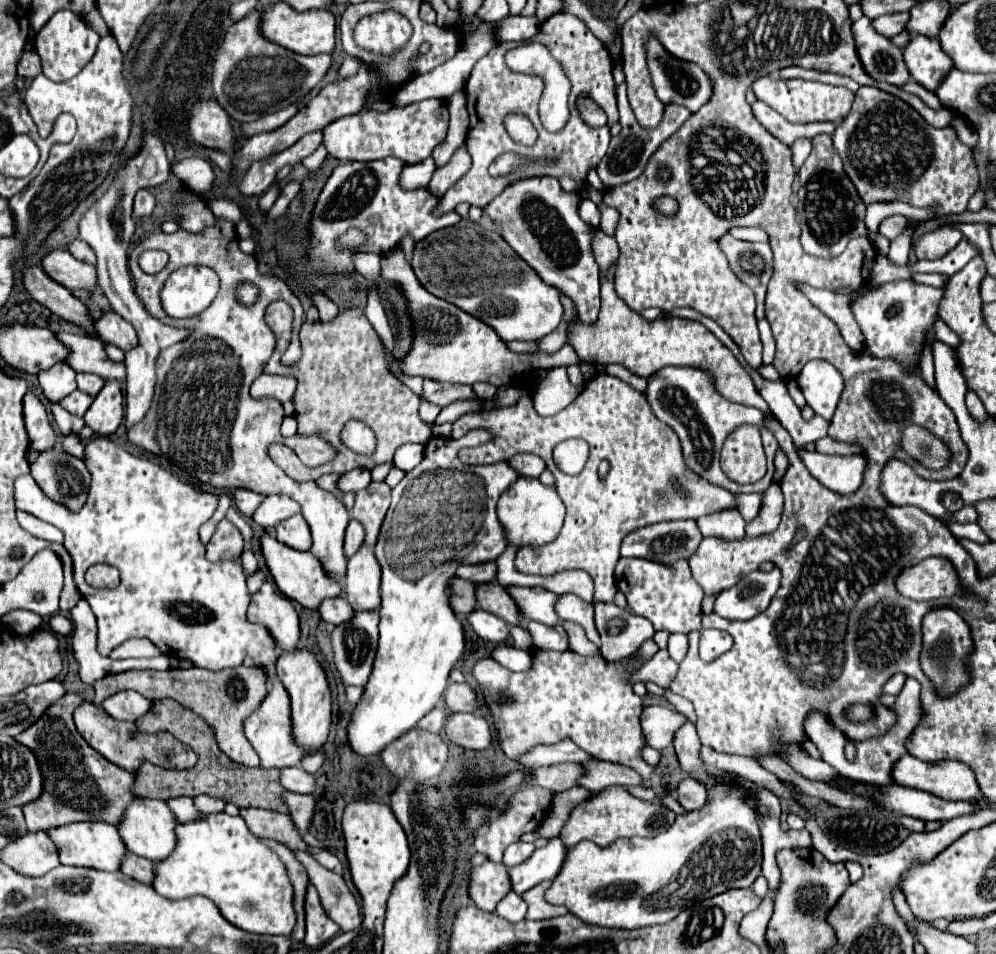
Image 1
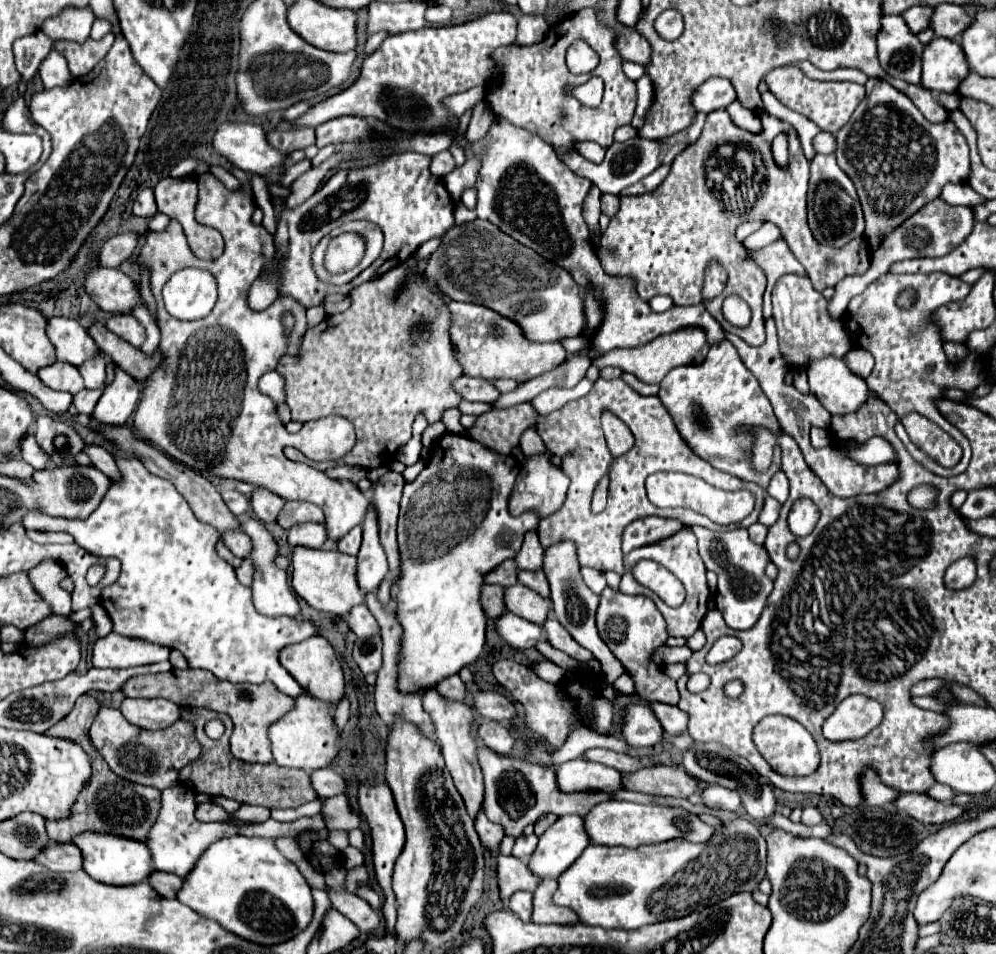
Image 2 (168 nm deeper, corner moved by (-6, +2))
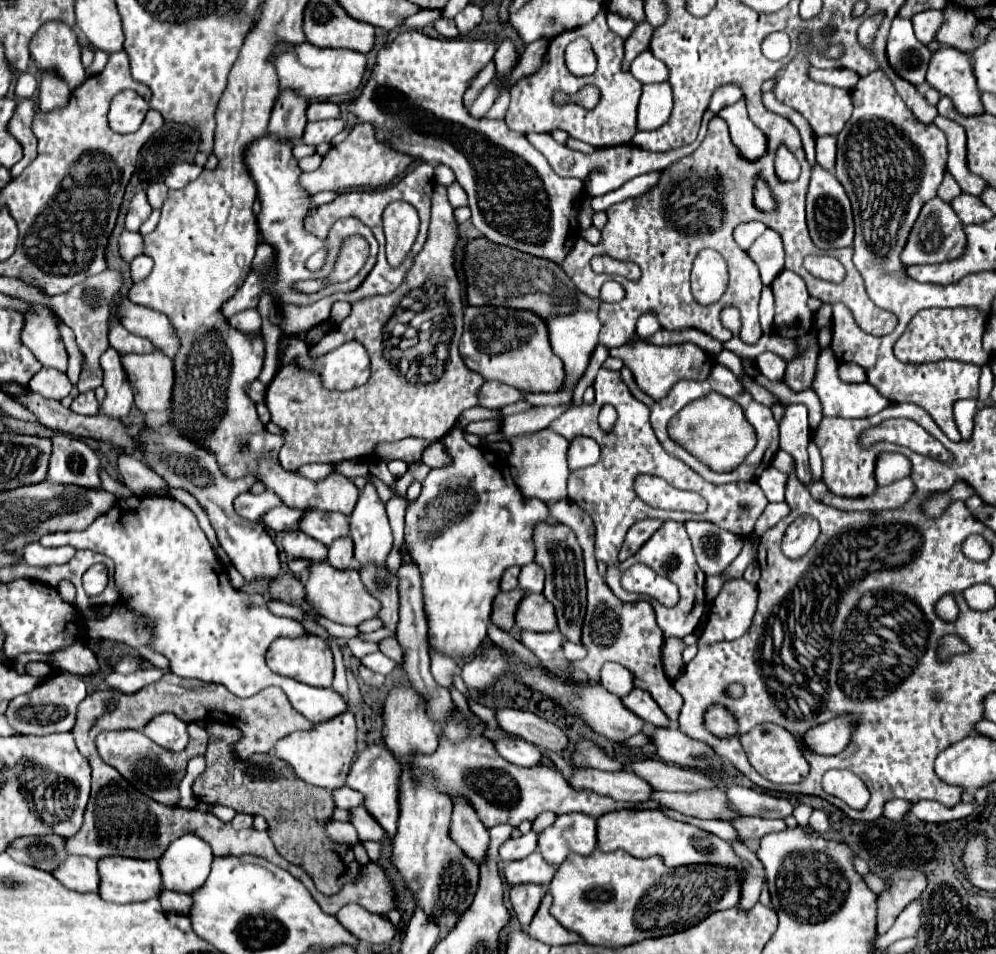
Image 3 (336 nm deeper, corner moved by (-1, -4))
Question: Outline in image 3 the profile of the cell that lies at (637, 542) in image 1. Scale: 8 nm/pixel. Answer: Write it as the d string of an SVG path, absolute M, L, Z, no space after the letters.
M642 519L642 521L636 521L628 529L628 533L626 533L626 539L624 539L624 545L620 549L618 559L626 561L630 555L634 555L662 527L662 523L664 521L660 521L660 519Z

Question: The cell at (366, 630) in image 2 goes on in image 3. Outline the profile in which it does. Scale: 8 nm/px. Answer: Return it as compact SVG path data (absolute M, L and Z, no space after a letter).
M394 637L382 639L382 641L378 643L378 647L380 647L380 651L382 651L386 657L394 659L396 663L402 663L402 649L400 649L400 645L398 645L398 641L396 641Z

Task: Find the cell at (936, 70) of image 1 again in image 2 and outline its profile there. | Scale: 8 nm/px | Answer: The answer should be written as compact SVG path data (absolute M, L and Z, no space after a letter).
M935 37L923 51L921 85L937 93L955 93L969 75L965 53L957 41Z

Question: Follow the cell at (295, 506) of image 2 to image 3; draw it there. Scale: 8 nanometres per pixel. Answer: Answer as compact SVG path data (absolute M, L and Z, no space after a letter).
M306 511L298 521L298 529L326 545L330 545L338 537L350 535L348 519L342 513L328 511Z

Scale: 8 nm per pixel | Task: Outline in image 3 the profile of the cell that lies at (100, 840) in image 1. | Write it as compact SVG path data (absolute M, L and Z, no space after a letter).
M104 857L98 859L100 887L98 893L104 901L132 903L158 897L162 879L154 859L130 857Z

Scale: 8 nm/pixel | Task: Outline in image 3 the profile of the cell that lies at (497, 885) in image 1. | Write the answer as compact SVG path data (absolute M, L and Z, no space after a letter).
M534 851L528 859L520 859L504 865L504 877L510 887L520 883L534 883L540 887L548 887L554 873L556 867L550 867L538 851Z

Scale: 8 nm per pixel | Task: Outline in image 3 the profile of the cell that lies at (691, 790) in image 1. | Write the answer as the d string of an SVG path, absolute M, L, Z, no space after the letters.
M730 787L726 791L730 811L748 817L764 817L764 819L784 819L792 813L792 805L770 793L752 791L746 787Z

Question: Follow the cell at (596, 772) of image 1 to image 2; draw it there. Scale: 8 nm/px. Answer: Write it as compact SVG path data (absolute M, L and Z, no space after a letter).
M649 767L639 769L635 773L627 773L623 777L625 789L639 791L645 795L657 795L657 797L675 797L675 799L687 799L693 793L701 793L699 781L685 773L683 767Z

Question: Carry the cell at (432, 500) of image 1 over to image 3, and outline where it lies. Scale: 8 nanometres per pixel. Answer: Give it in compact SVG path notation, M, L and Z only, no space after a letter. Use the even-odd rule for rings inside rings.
M460 427L450 429L448 435L442 437L442 445L452 463L442 469L432 469L422 481L418 499L408 503L404 543L422 575L424 615L428 619L428 647L448 657L466 661L476 655L482 641L486 639L492 601L498 593L498 579L510 565L522 567L534 561L534 527L540 521L546 521L550 513L544 503L538 503L538 499L534 503L522 503L522 495L518 495L518 487L514 487L508 461L486 447L468 445ZM434 499L438 503L436 517L426 517L426 505Z

